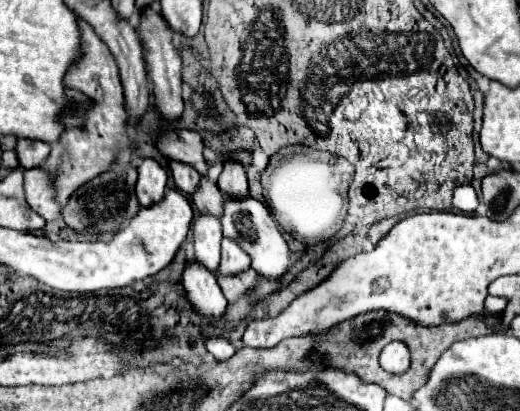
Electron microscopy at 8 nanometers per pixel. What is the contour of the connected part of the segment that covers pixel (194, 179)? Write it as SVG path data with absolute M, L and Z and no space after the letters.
M175 160L169 162L169 168L171 168L171 172L173 172L175 186L177 186L181 192L185 192L187 196L193 196L195 190L197 190L197 186L199 186L199 180L201 180L199 172L197 172L195 168L191 168L191 166L187 166L187 164L181 164L181 162L175 162Z

